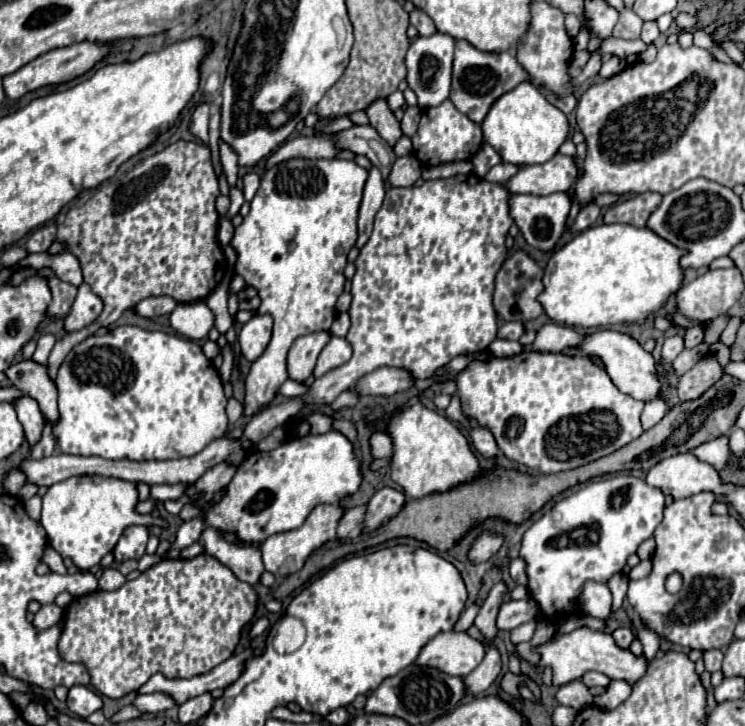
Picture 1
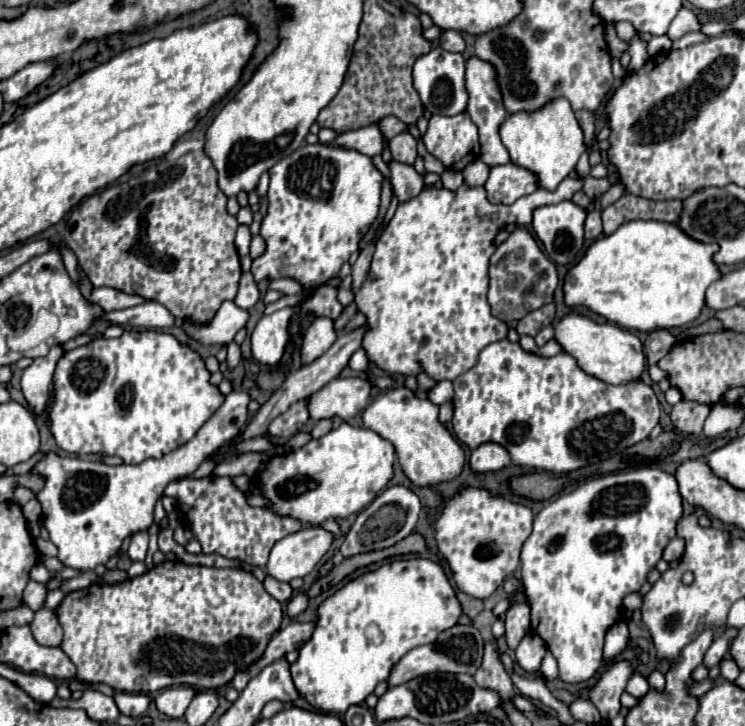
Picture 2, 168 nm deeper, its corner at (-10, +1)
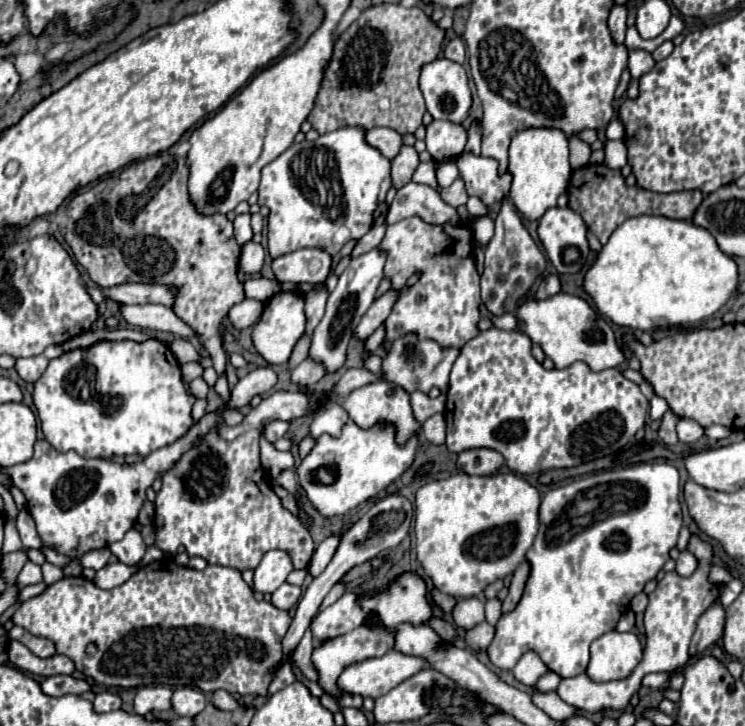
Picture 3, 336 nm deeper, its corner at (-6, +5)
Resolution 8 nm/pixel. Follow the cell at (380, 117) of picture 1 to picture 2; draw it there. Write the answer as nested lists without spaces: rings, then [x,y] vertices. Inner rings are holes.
[[[400,133],[394,139],[390,139],[390,153],[392,159],[398,163],[414,165],[418,153],[416,153],[416,139],[410,133]]]

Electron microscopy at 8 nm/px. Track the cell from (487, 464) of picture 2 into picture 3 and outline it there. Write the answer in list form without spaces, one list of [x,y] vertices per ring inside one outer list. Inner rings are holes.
[[[468,449],[458,455],[456,467],[468,475],[492,475],[502,467],[504,459],[494,449]]]

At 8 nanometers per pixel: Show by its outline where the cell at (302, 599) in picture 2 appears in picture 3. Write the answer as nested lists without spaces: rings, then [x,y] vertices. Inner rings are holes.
[[[328,537],[314,551],[314,577],[318,577],[326,569],[326,565],[330,563],[336,547],[338,547],[338,537]]]

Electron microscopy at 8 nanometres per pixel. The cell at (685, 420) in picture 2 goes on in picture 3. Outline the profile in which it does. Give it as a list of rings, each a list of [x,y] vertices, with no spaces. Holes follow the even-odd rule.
[[[666,411],[662,417],[662,423],[658,427],[658,435],[666,445],[674,445],[678,443],[678,435],[676,435],[676,423],[680,421],[680,417],[674,411]]]

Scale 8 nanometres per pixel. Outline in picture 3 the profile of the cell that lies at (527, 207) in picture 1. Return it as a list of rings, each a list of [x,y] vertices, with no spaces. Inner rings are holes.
[[[550,207],[550,211],[546,211],[546,215],[538,221],[538,237],[558,273],[578,273],[586,267],[586,257],[590,253],[586,223],[576,211],[570,211],[570,207]]]

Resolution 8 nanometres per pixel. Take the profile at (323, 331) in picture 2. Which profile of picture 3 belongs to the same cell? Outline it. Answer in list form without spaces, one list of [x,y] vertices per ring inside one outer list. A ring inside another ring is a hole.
[[[326,287],[322,289],[312,289],[304,295],[306,301],[306,335],[314,333],[314,327],[320,323],[322,315],[324,315],[324,307],[326,307],[326,299],[328,299],[328,291]]]

